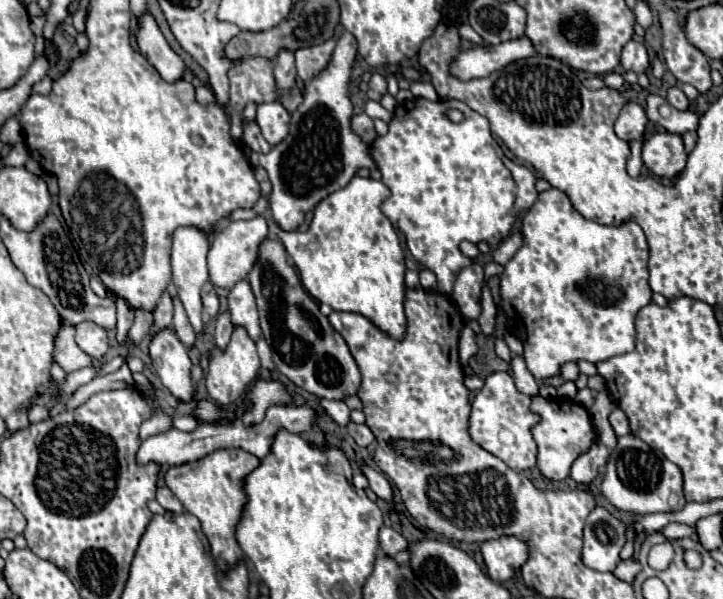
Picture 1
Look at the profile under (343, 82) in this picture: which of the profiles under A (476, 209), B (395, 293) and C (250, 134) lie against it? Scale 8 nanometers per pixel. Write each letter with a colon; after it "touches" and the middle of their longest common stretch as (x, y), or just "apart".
A: touches (372, 157)
B: touches (333, 191)
C: touches (259, 152)

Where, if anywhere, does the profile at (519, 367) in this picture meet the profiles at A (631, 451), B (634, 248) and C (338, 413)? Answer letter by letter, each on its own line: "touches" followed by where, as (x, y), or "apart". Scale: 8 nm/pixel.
A: apart
B: touches (529, 370)
C: apart

